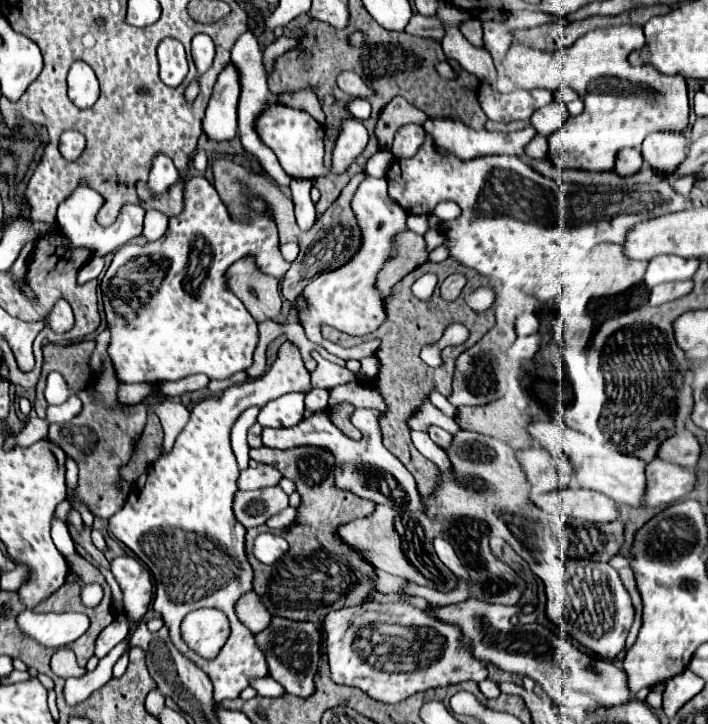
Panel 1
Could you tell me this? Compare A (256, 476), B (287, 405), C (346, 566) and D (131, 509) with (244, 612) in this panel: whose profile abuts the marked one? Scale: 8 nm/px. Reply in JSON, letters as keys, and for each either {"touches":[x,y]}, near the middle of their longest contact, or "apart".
{"A":"apart","B":"apart","C":{"touches":[262,601]},"D":{"touches":[238,617]}}

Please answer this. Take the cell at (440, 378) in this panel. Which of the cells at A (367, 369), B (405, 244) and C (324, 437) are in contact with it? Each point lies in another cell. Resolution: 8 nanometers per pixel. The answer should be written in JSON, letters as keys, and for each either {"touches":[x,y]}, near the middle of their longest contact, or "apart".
{"A":{"touches":[377,368]},"B":{"touches":[404,278]},"C":{"touches":[384,445]}}

